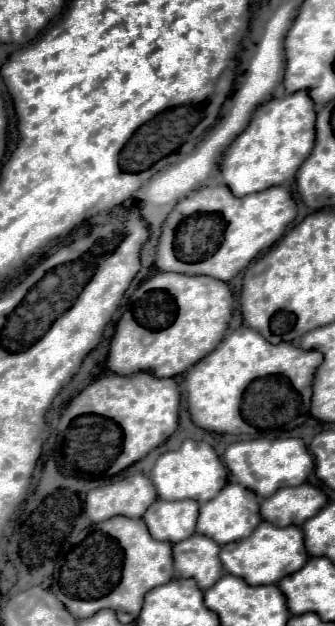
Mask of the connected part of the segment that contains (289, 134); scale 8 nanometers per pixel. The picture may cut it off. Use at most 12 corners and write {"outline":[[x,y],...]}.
{"outline":[[306,91],[260,105],[224,151],[244,197],[290,183],[314,147]]}

